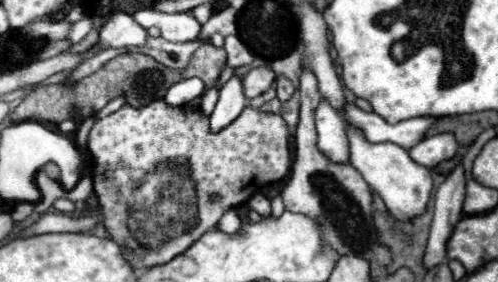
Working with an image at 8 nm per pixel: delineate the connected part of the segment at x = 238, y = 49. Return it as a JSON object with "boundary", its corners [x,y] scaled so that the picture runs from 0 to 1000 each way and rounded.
{"boundary":[[[456,124],[452,131],[452,181],[456,181],[456,223],[464,223],[472,245],[484,230],[504,230],[508,188],[484,152],[476,124]]]}

